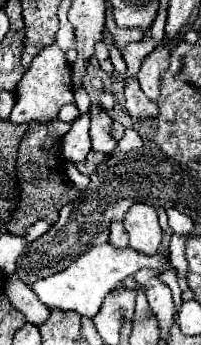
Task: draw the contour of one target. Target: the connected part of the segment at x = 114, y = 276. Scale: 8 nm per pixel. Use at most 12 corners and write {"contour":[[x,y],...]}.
{"contour":[[113,245],[91,247],[35,281],[51,309],[93,317],[105,293],[141,267],[161,269]]}

